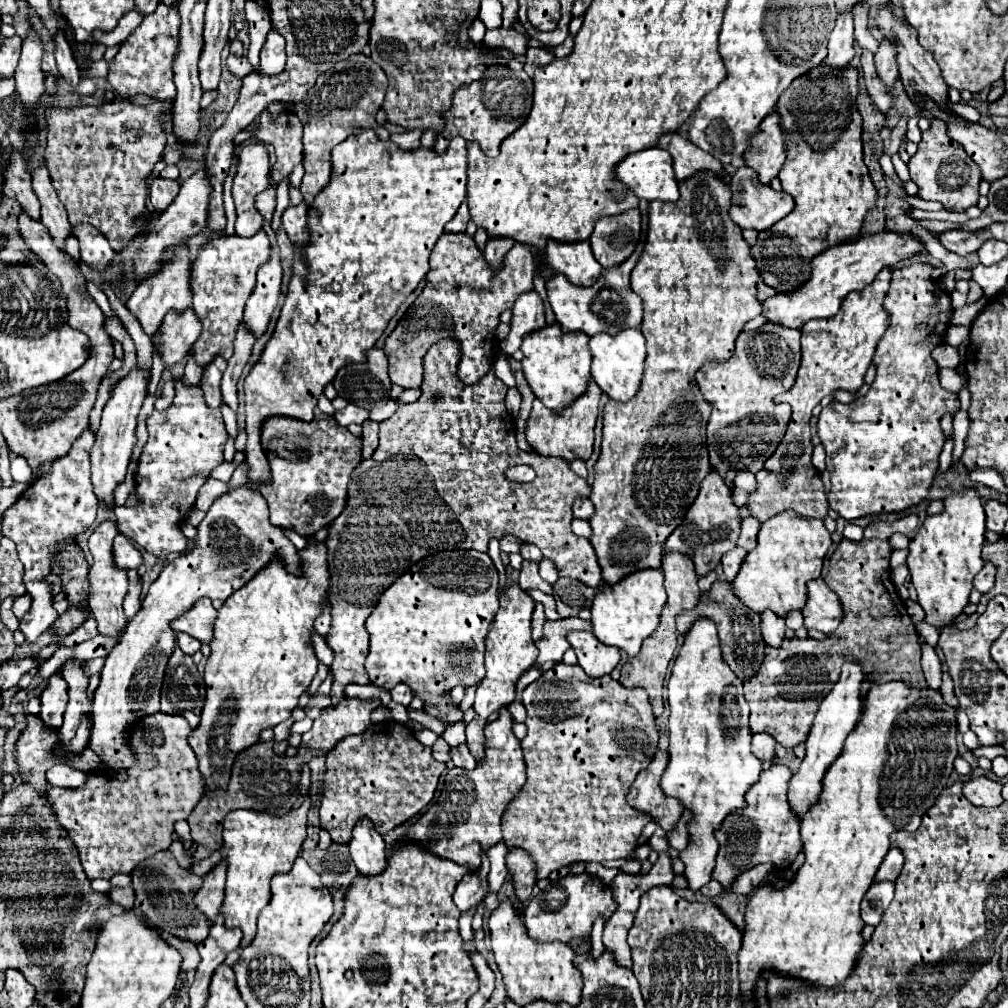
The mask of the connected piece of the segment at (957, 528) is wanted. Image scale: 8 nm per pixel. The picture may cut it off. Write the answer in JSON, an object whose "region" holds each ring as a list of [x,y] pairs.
{"region":[[[963,490],[943,500],[945,512],[927,516],[909,544],[907,566],[917,590],[917,604],[925,610],[925,622],[937,630],[947,628],[969,604],[973,578],[983,568],[981,548],[985,542],[985,512],[977,490]]]}

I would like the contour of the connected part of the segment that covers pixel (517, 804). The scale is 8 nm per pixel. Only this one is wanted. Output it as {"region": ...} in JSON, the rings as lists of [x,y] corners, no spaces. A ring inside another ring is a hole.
{"region":[[[555,664],[551,670],[543,672],[539,680],[535,680],[533,684],[529,684],[523,692],[521,692],[521,702],[527,708],[527,736],[521,742],[523,748],[523,756],[525,756],[525,764],[527,764],[527,782],[523,786],[523,790],[519,792],[517,800],[513,800],[513,804],[509,804],[509,812],[505,812],[503,816],[503,842],[507,848],[523,848],[535,862],[535,874],[537,880],[549,878],[551,872],[563,868],[563,866],[571,866],[573,862],[591,862],[591,860],[617,860],[617,858],[625,858],[635,846],[637,846],[637,838],[641,836],[641,830],[645,824],[649,824],[647,816],[641,816],[641,812],[637,812],[635,808],[629,808],[625,796],[633,784],[633,780],[637,778],[637,774],[649,766],[649,758],[647,756],[655,756],[657,752],[657,730],[655,730],[655,718],[651,712],[651,702],[647,698],[647,692],[643,688],[633,688],[627,690],[623,688],[619,682],[615,682],[611,676],[603,676],[601,680],[593,680],[589,676],[585,676],[583,668],[579,664],[569,666],[569,664]],[[555,698],[563,698],[563,702],[555,704]]]}

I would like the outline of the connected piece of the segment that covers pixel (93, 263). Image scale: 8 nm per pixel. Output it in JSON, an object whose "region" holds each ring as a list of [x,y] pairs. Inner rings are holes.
{"region":[[[77,224],[77,228],[73,228],[73,236],[81,244],[81,262],[85,262],[91,270],[103,272],[115,262],[113,248],[99,232],[95,232],[93,226]]]}

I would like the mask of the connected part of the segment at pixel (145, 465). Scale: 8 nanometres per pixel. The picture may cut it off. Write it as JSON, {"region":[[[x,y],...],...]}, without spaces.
{"region":[[[181,380],[175,382],[175,390],[175,400],[165,412],[147,416],[149,440],[139,456],[135,474],[137,506],[115,508],[119,532],[161,560],[187,548],[181,524],[195,506],[199,488],[207,482],[213,468],[223,462],[227,442],[221,410],[213,410],[205,404],[203,390],[199,386],[185,386]]]}

